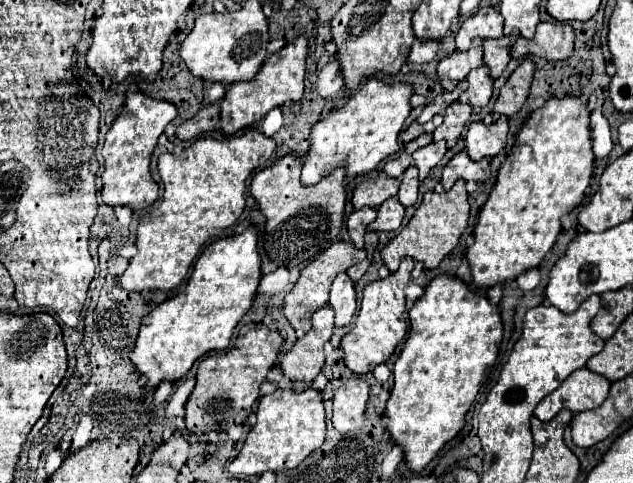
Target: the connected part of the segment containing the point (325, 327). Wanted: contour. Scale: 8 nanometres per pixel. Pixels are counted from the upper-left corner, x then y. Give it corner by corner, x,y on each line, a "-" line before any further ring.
326,305
312,315
312,329
294,343
284,355
280,369
292,381
294,391
304,391
312,385
324,367
324,345
334,329
334,311

